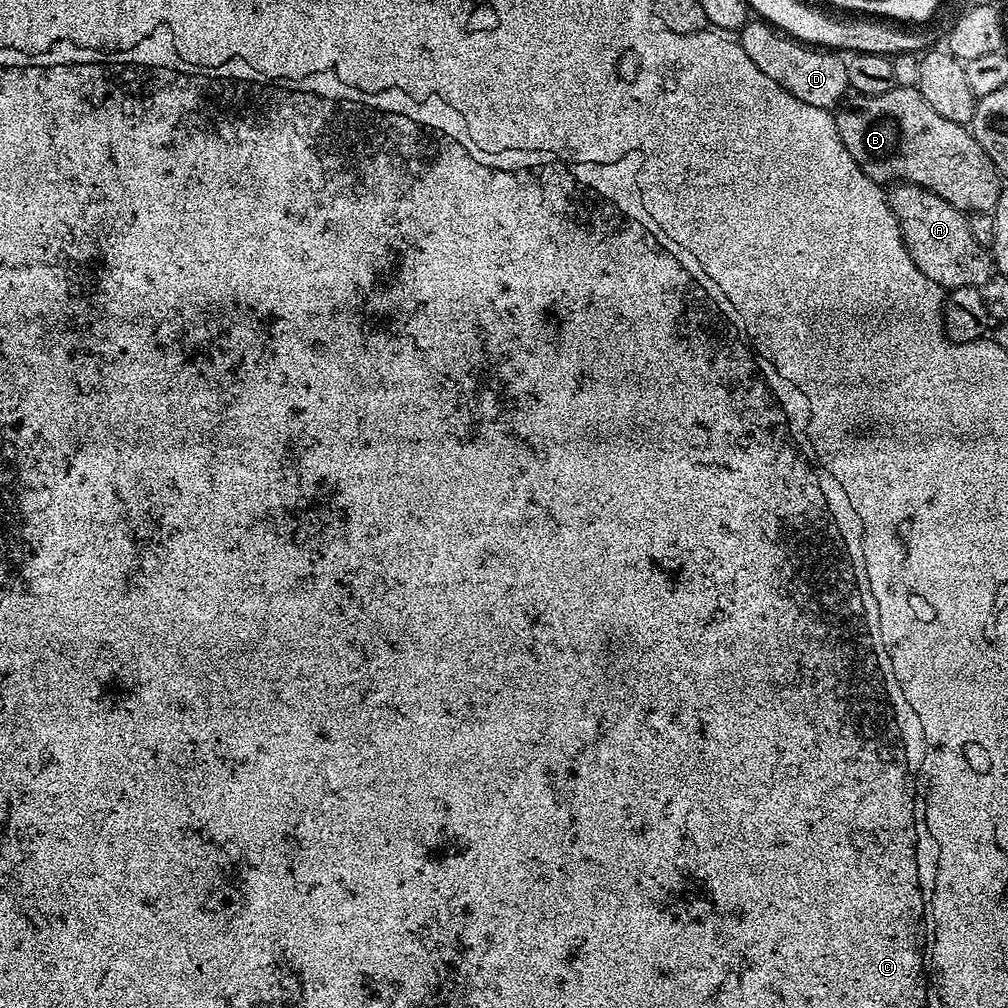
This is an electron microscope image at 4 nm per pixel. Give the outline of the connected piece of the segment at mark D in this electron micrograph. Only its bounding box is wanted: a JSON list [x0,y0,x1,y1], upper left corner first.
[738,18,849,110]

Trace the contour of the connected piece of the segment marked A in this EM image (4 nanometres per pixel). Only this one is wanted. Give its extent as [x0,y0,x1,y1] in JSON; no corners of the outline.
[887,182,994,290]

